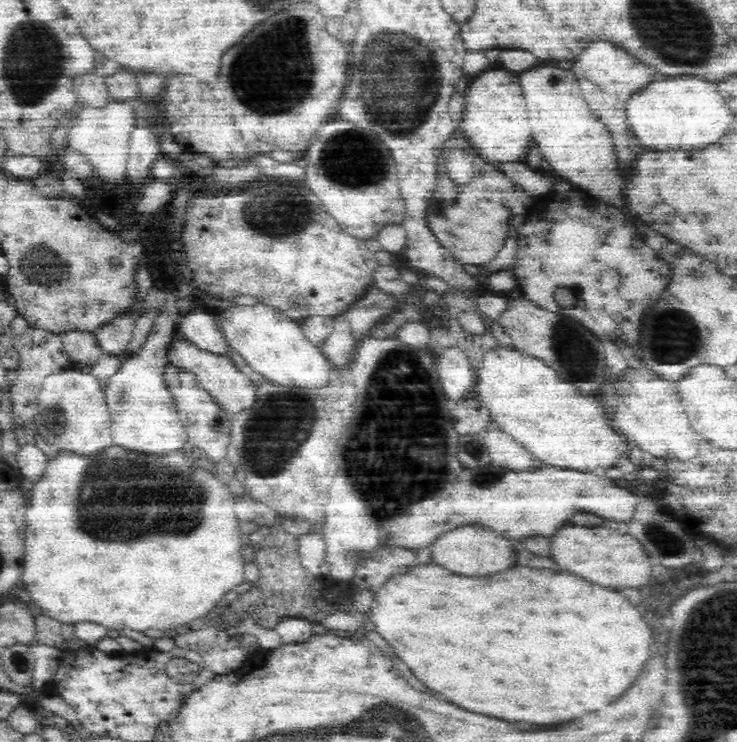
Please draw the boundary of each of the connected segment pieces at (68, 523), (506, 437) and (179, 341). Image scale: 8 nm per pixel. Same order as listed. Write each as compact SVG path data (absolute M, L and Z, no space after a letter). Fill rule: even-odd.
M110 448L108 452L102 452L94 458L84 458L82 456L72 455L66 451L60 451L58 458L52 459L49 462L49 467L44 479L35 481L34 490L31 490L30 506L28 506L28 514L26 514L26 552L24 552L24 560L22 560L22 574L20 574L20 586L18 590L26 590L30 596L30 603L36 606L42 616L56 620L61 625L71 624L78 626L78 624L98 624L107 630L134 630L140 633L145 633L150 628L158 628L164 630L166 633L174 633L175 630L182 625L190 624L191 621L205 615L220 601L224 599L225 593L233 590L237 585L245 581L243 576L244 562L241 558L240 549L242 543L236 533L236 523L234 523L235 513L232 512L234 506L235 496L230 494L228 486L220 484L216 478L208 476L204 470L196 470L190 472L188 470L188 460L182 456L182 452L178 451L172 456L164 456L164 458L152 458L152 456L138 456L138 454L130 454L122 448ZM172 490L190 490L194 500L196 500L196 512L198 512L198 524L192 528L190 534L184 536L160 536L154 540L138 540L138 542L112 542L112 544L104 544L96 538L88 538L88 534L80 528L80 516L78 516L78 508L80 508L80 494L108 494L110 500L114 502L114 506L118 506L118 512L124 510L124 504L162 504L164 496L172 496Z
M494 422L486 430L488 434L483 438L491 460L512 470L528 470L534 466L534 456L510 434L502 432Z
M178 328L172 334L172 338L166 340L162 354L166 360L167 368L194 375L198 387L206 391L210 395L210 399L230 416L252 406L254 398L256 398L256 381L237 369L228 360L217 356L217 354L204 352L193 340L186 338Z

